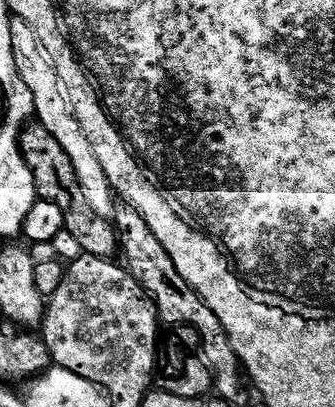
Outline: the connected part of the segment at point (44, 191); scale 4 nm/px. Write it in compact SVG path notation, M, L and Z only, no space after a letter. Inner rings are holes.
M37 121L26 126L20 131L20 146L24 161L34 178L37 198L52 201L52 205L59 205L60 211L64 214L63 230L80 247L78 249L83 254L113 258L118 249L113 224L107 218L98 215L90 205L80 181L77 180L76 170L73 169L68 154L61 148L60 141L52 137L52 133L48 133L48 129L44 129L44 125ZM30 125L31 127L26 127Z

